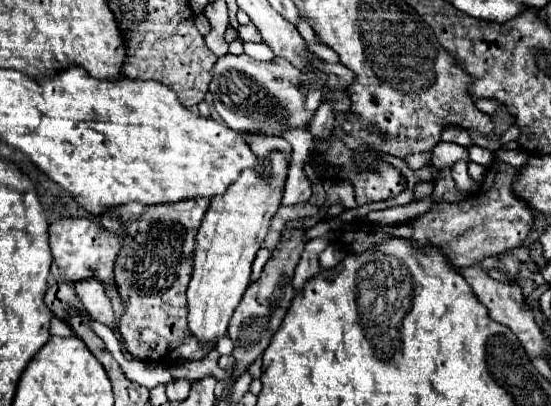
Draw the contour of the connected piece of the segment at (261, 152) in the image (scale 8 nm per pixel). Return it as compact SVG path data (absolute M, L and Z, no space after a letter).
M243 134L243 136L259 158L267 156L271 150L279 150L285 154L287 162L291 164L291 144L287 140L277 138L277 136L257 136L257 134Z

